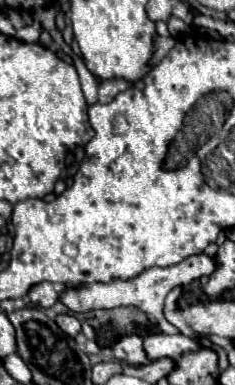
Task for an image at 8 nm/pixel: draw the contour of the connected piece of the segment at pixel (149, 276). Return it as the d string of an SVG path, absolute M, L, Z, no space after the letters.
M205 253L191 255L173 267L165 267L165 269L151 267L129 281L117 279L117 281L109 281L109 283L91 283L91 285L81 285L81 287L71 287L63 293L63 303L71 311L77 311L77 313L85 313L91 309L113 309L113 307L121 307L121 305L131 305L131 307L145 311L151 319L163 319L163 301L171 289L189 285L191 281L199 281L201 277L209 277L215 269L217 269L217 263L211 257L207 257Z

